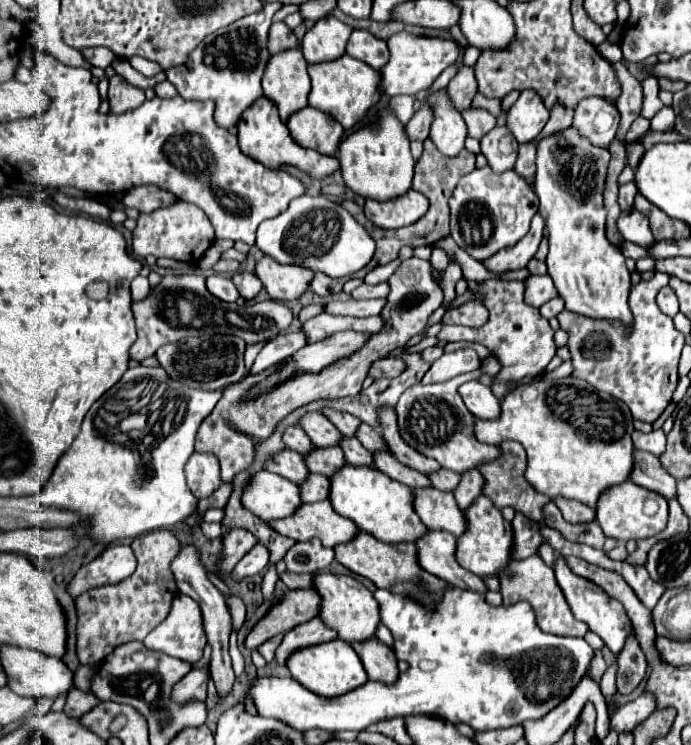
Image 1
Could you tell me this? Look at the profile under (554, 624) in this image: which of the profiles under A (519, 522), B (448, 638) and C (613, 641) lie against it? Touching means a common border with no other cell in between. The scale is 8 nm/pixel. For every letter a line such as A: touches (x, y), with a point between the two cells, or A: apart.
A: touches (524, 558)
B: touches (536, 621)
C: touches (567, 602)

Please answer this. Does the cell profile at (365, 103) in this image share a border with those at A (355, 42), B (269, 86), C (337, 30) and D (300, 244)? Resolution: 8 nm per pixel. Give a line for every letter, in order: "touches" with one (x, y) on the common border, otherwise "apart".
A: touches (362, 61)
B: touches (309, 81)
C: touches (327, 60)
D: apart

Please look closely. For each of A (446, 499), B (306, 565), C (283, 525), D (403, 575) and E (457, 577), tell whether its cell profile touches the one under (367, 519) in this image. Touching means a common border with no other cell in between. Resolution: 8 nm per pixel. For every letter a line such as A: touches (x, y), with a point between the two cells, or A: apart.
A: touches (416, 512)
B: apart
C: touches (342, 515)
D: touches (382, 540)
E: touches (421, 536)

